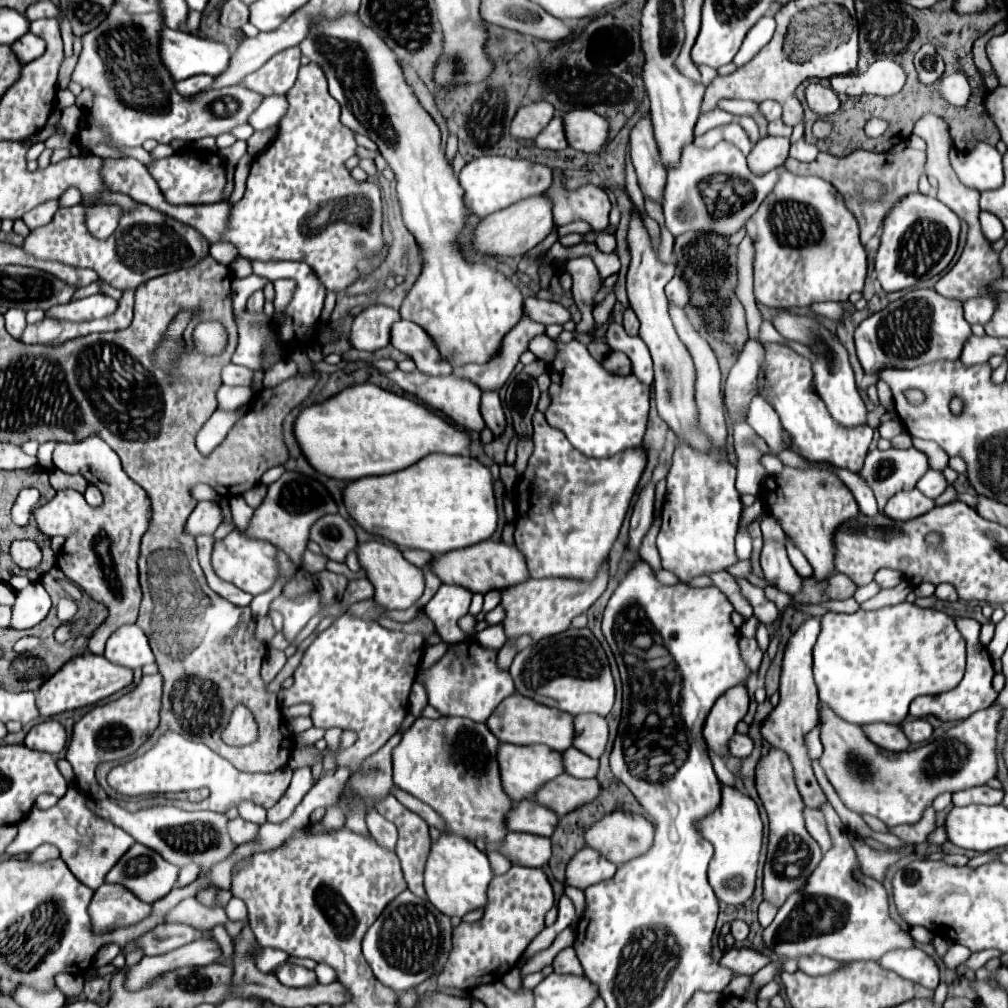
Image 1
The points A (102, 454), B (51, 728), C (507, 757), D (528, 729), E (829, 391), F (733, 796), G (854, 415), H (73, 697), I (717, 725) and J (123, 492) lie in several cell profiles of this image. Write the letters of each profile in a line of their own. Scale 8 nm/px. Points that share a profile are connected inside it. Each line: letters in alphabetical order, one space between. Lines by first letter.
A J
B
C
D
E G
F
H
I

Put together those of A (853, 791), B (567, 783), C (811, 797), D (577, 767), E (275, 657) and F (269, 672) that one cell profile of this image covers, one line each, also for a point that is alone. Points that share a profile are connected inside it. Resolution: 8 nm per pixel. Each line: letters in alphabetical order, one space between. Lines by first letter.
A
B
C
D
E F

